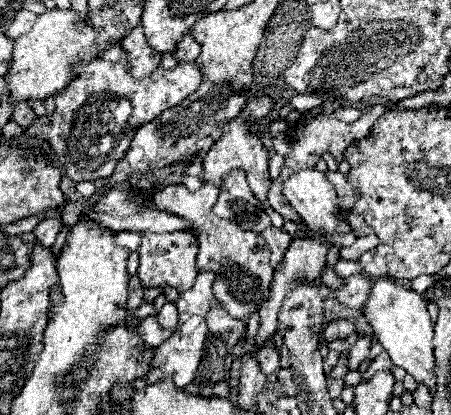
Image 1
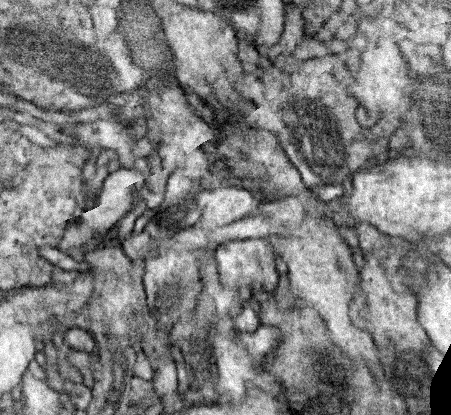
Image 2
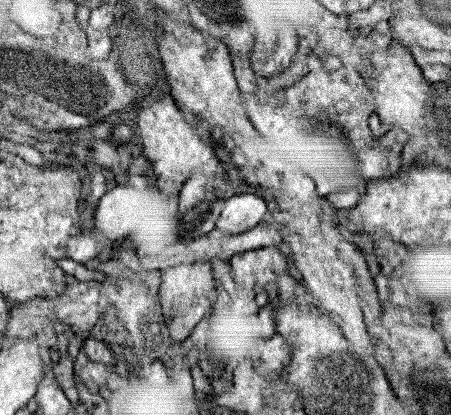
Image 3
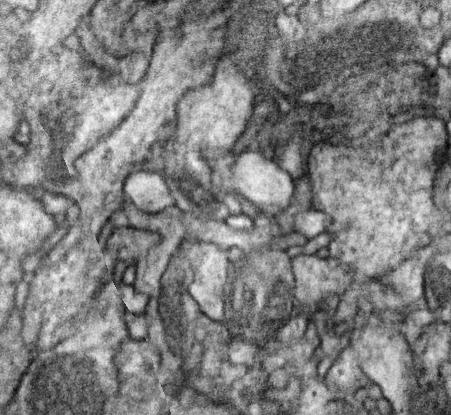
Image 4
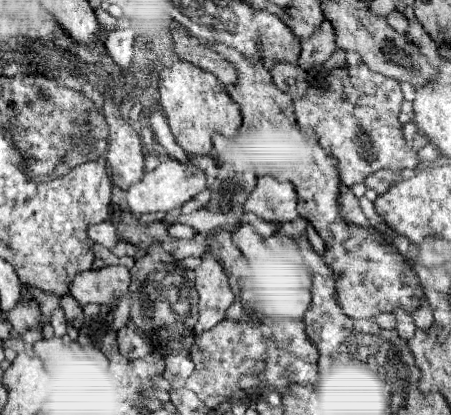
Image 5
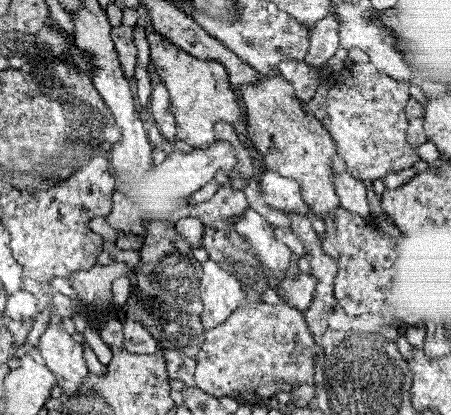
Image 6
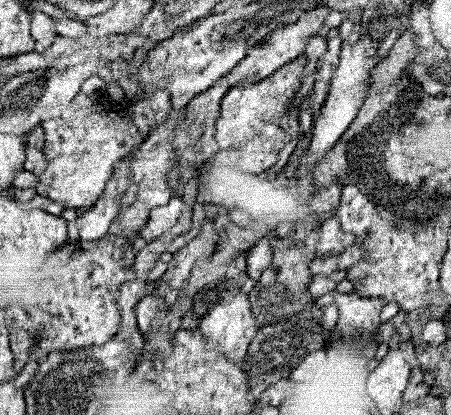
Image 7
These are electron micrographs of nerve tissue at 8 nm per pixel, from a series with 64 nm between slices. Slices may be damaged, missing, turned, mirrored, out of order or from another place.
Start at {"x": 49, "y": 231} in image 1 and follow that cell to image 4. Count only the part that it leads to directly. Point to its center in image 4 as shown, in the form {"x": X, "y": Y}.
{"x": 5, "y": 268}

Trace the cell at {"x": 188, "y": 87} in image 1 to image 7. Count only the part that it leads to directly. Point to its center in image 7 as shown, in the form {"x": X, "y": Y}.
{"x": 80, "y": 147}

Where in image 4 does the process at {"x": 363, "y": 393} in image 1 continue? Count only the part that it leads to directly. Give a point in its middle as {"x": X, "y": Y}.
{"x": 346, "y": 374}

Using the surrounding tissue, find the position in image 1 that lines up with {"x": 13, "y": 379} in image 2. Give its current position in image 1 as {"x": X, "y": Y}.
{"x": 403, "y": 369}

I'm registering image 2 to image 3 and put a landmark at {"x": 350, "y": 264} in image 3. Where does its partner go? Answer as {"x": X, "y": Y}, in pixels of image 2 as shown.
{"x": 335, "y": 256}

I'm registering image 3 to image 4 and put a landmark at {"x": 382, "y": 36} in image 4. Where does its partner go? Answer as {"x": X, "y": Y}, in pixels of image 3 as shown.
{"x": 4, "y": 62}

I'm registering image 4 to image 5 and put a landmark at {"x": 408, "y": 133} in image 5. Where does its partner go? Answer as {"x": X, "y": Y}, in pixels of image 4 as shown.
{"x": 21, "y": 154}

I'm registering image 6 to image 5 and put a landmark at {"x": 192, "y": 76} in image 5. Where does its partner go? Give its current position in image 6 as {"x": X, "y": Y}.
{"x": 199, "y": 69}

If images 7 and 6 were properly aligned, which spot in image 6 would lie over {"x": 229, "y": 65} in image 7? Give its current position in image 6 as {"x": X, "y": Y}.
{"x": 221, "y": 37}

